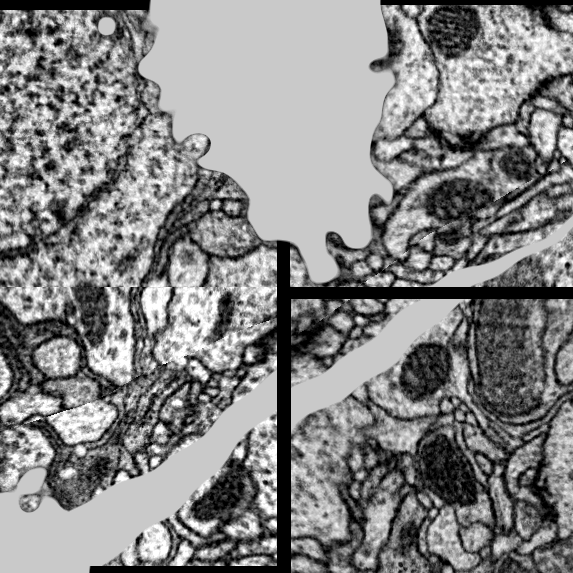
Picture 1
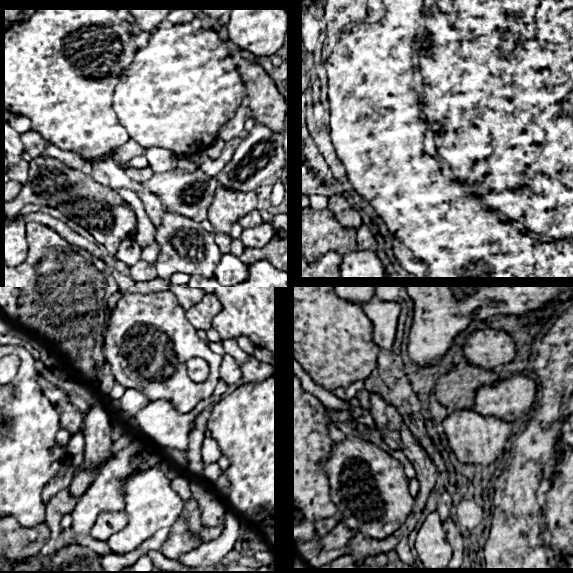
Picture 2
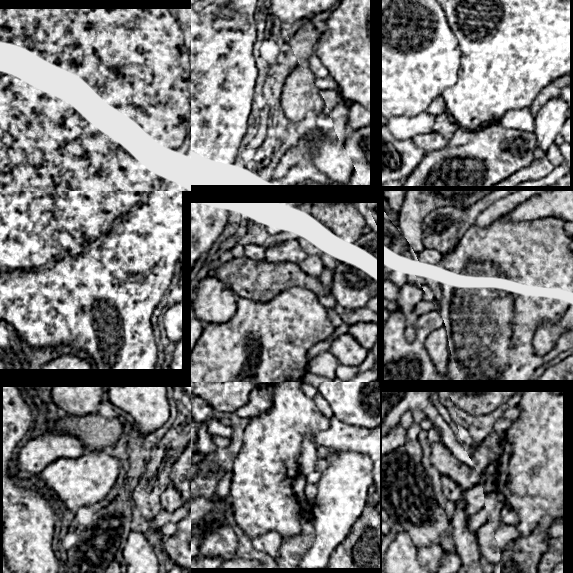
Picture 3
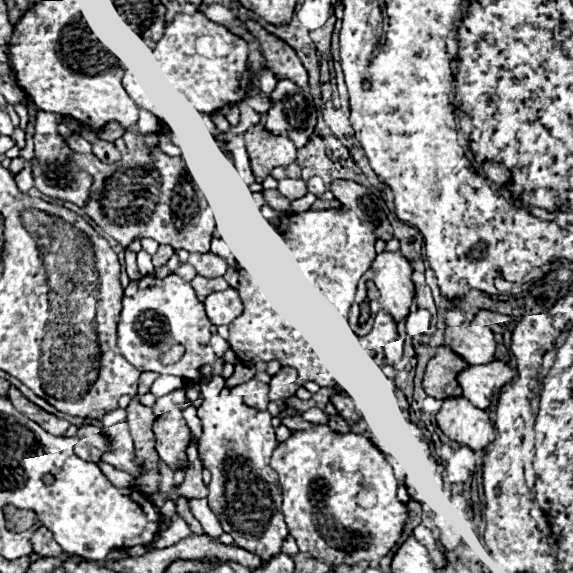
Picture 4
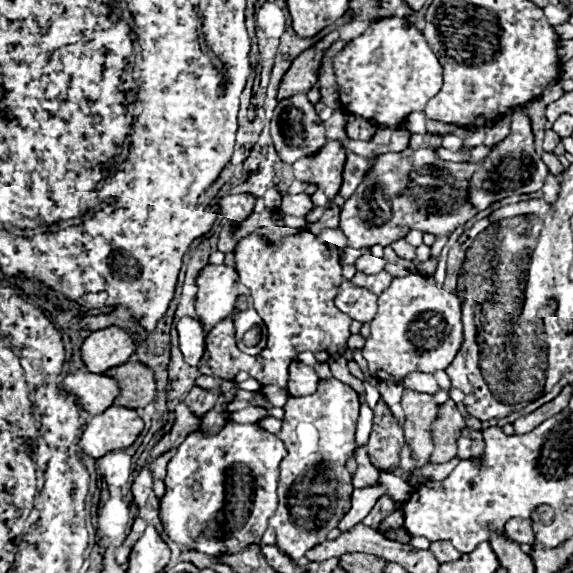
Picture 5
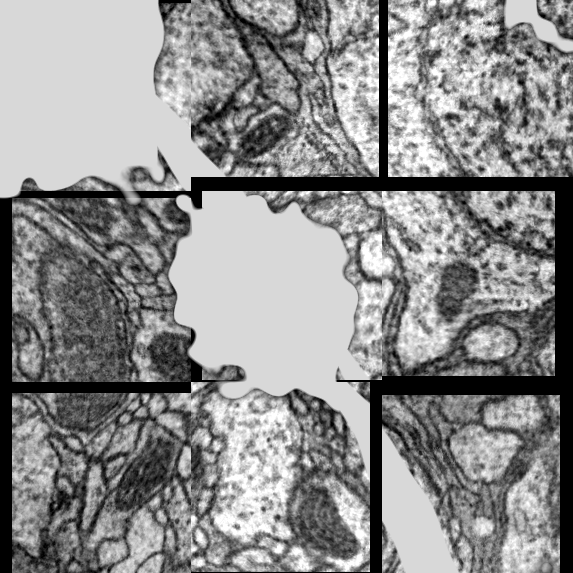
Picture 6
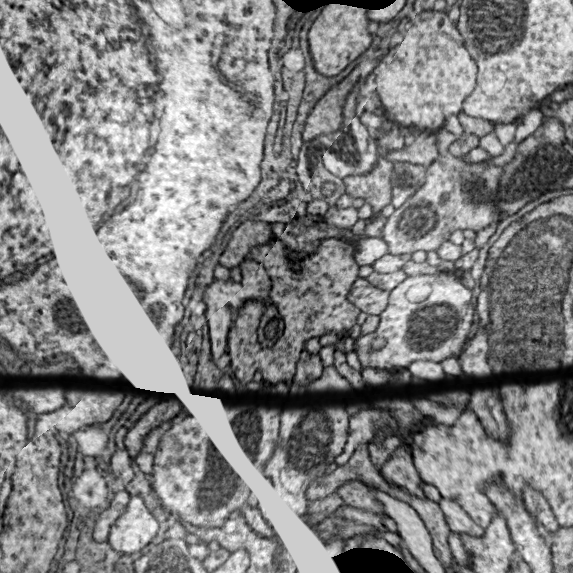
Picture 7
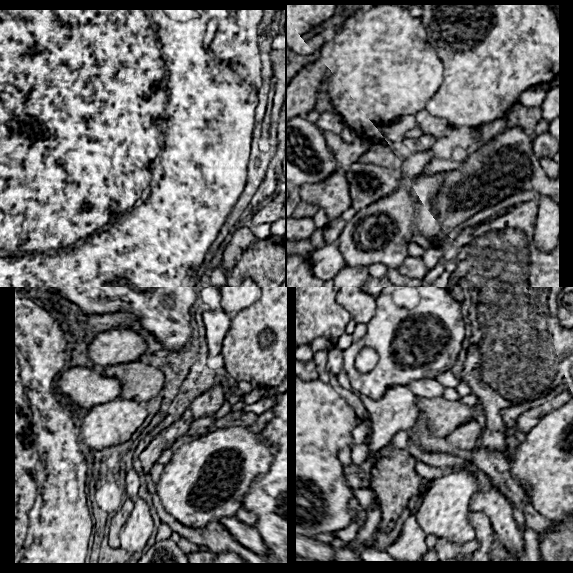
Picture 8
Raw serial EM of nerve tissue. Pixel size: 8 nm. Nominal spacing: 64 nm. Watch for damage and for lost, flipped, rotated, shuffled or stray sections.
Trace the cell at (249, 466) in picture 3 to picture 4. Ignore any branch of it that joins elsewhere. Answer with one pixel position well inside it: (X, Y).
(245, 492)

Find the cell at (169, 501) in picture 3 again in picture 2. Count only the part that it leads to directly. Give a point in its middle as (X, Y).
(392, 439)

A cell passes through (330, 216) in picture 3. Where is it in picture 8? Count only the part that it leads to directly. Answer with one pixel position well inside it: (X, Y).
(333, 194)

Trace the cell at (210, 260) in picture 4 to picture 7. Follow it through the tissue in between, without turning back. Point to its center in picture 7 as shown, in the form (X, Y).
(389, 264)

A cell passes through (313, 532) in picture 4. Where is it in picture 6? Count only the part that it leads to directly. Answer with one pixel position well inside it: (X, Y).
(331, 523)

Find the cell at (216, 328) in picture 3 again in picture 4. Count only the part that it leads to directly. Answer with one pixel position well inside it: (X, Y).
(319, 256)

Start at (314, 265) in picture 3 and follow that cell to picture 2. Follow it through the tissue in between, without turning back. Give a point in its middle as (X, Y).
(257, 237)

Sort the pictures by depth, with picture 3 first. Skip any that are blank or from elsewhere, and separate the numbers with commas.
3, 1, 6, 2, 8, 7, 5, 4

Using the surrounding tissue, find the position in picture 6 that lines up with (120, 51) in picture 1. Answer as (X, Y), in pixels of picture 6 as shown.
(438, 31)

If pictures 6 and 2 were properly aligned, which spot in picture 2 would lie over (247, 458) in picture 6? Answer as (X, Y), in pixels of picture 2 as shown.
(266, 461)

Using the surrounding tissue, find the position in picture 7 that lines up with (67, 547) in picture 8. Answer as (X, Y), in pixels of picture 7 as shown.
(36, 539)

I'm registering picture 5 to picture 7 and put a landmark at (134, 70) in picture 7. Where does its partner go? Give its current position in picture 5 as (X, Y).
(122, 52)

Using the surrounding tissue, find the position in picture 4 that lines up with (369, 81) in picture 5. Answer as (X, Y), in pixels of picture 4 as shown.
(216, 72)

